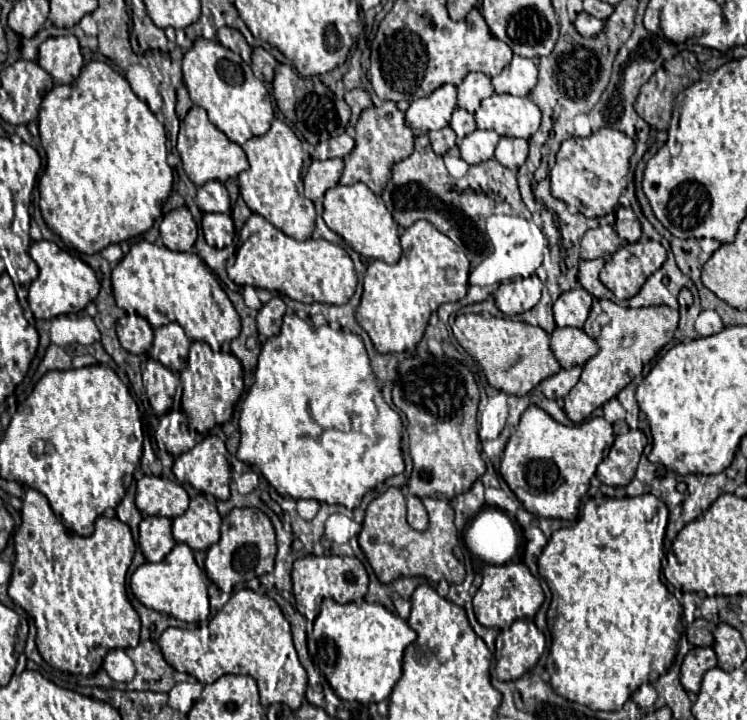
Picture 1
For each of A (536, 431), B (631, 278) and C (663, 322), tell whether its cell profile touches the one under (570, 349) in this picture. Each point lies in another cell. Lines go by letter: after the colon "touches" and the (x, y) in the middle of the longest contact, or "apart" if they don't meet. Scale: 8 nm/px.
A: apart
B: apart
C: touches (595, 342)

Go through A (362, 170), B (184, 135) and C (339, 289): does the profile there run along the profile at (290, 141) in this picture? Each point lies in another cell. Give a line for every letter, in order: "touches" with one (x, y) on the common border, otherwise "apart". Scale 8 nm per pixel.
A: apart
B: touches (247, 162)
C: touches (279, 228)

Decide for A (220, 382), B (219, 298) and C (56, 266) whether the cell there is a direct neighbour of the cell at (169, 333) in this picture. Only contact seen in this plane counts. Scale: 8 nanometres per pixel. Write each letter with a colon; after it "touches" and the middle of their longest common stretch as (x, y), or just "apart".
A: touches (187, 357)
B: touches (179, 326)
C: apart

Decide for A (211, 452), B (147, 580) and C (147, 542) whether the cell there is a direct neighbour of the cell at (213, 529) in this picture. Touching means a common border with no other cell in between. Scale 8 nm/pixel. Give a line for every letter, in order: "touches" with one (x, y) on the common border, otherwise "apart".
A: touches (208, 495)
B: touches (187, 545)
C: touches (171, 532)

